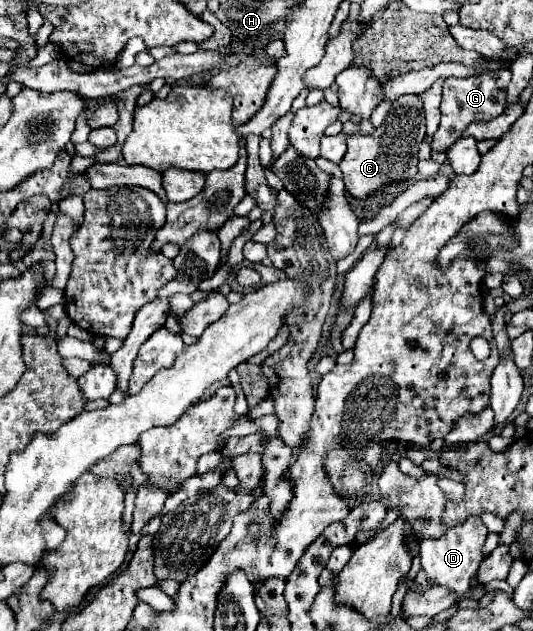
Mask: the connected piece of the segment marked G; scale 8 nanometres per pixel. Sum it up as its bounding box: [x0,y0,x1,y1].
[431,69,511,151]

